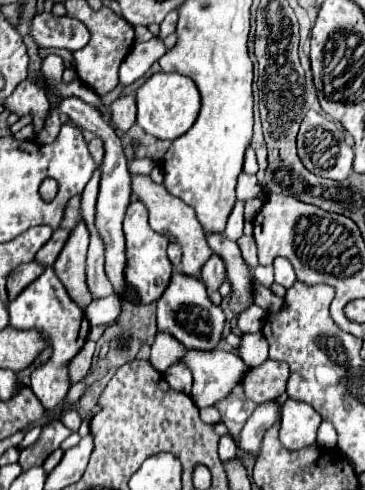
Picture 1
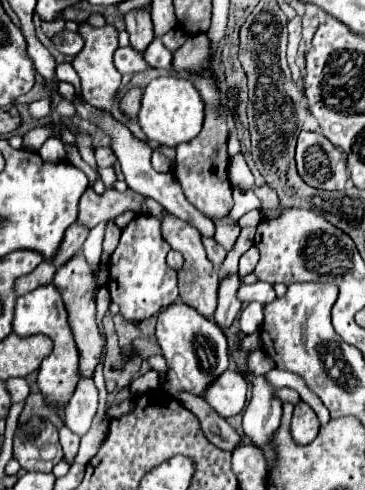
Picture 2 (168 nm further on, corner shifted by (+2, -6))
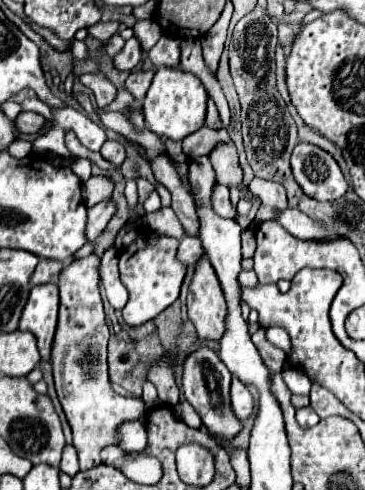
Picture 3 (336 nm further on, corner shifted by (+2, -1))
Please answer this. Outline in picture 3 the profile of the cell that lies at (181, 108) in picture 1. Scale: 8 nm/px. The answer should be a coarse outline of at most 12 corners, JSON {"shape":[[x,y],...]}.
{"shape":[[155,71],[145,123],[181,141],[205,125],[197,75]]}

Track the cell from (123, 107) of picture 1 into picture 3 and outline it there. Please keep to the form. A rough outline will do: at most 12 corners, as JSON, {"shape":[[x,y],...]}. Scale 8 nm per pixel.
{"shape":[[131,71],[125,89],[137,105],[151,85],[153,71]]}

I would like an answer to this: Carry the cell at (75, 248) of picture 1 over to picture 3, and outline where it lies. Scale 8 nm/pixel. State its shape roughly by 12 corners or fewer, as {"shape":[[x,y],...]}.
{"shape":[[101,255],[59,275],[55,389],[81,469],[141,397],[109,385]]}

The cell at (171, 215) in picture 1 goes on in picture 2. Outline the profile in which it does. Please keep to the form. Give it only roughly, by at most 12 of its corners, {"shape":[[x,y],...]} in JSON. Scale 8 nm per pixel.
{"shape":[[163,214],[161,230],[185,258],[179,296],[205,318],[217,308],[219,274],[201,234]]}

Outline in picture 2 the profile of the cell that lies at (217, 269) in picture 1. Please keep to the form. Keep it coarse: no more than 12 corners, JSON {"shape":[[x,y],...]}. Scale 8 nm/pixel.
{"shape":[[203,236],[207,258],[221,264],[227,256],[225,248],[213,238]]}

